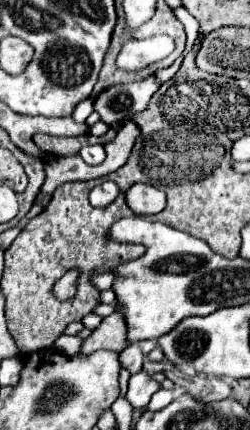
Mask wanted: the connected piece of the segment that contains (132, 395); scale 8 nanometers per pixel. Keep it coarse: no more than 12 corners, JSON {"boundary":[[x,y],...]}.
{"boundary":[[137,372],[129,380],[127,400],[133,408],[149,404],[159,384]]}

